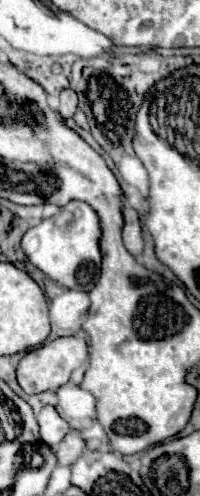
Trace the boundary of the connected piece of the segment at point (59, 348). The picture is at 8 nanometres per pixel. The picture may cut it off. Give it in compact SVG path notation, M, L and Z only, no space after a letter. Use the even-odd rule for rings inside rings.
M81 336L57 338L53 342L39 346L39 348L33 348L31 352L27 352L23 356L23 360L19 362L19 368L17 368L17 380L27 394L39 394L39 392L45 392L45 390L55 392L63 384L67 384L71 372L77 370L81 364L85 364L87 358L89 358L89 348L87 348L85 338L81 338Z

